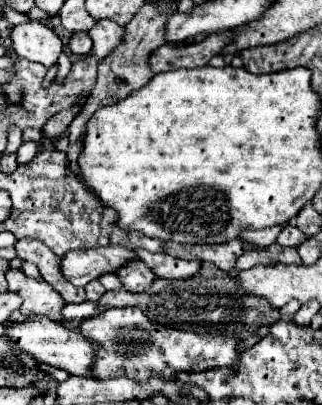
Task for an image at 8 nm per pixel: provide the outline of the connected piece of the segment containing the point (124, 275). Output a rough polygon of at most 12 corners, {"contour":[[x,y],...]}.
{"contour":[[138,258],[116,276],[130,292],[146,290],[154,274]]}

